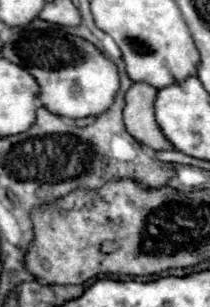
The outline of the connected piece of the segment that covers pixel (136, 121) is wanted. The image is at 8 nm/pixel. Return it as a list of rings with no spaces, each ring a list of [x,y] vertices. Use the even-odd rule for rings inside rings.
[[[134,82],[124,94],[124,124],[130,136],[152,150],[170,150],[172,144],[164,138],[160,126],[154,120],[156,88],[150,84]]]

